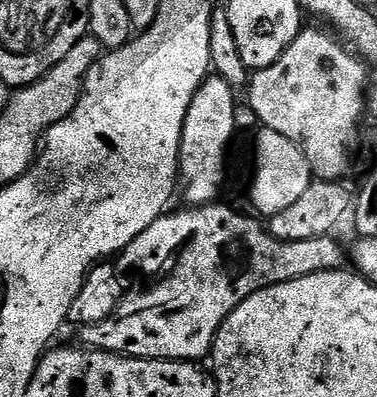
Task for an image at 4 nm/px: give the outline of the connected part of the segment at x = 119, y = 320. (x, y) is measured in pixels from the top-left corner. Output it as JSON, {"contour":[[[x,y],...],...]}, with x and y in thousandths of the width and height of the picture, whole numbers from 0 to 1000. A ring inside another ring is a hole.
{"contour":[[[581,509],[507,519],[499,534],[454,529],[422,544],[321,637],[358,693],[342,705],[358,728],[329,743],[316,778],[286,806],[218,829],[218,864],[241,882],[361,897],[366,907],[528,912],[557,889],[570,844],[607,791],[674,736],[719,715],[912,673],[915,625],[889,607],[886,592],[798,610],[737,605],[666,544],[589,524]]]}

